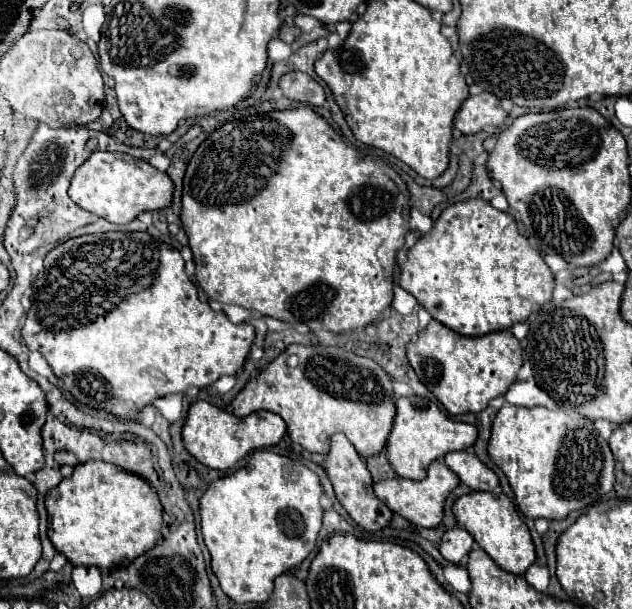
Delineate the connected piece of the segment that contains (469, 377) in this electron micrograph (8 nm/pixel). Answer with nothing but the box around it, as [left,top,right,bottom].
[407,321,521,415]

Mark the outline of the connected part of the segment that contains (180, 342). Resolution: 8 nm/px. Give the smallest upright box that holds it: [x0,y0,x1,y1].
[21,233,255,419]

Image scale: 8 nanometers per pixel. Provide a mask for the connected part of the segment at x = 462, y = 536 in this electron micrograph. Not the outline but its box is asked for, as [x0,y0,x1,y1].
[439,527,473,563]

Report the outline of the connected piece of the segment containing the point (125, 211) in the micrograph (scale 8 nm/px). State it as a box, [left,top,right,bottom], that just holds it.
[69,153,173,223]

